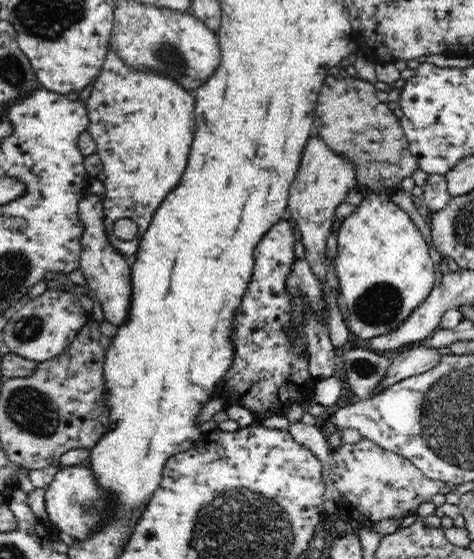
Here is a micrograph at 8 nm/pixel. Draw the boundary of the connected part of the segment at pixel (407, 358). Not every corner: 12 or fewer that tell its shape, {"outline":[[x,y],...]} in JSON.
{"outline":[[431,347],[404,348],[370,396],[439,362]]}

